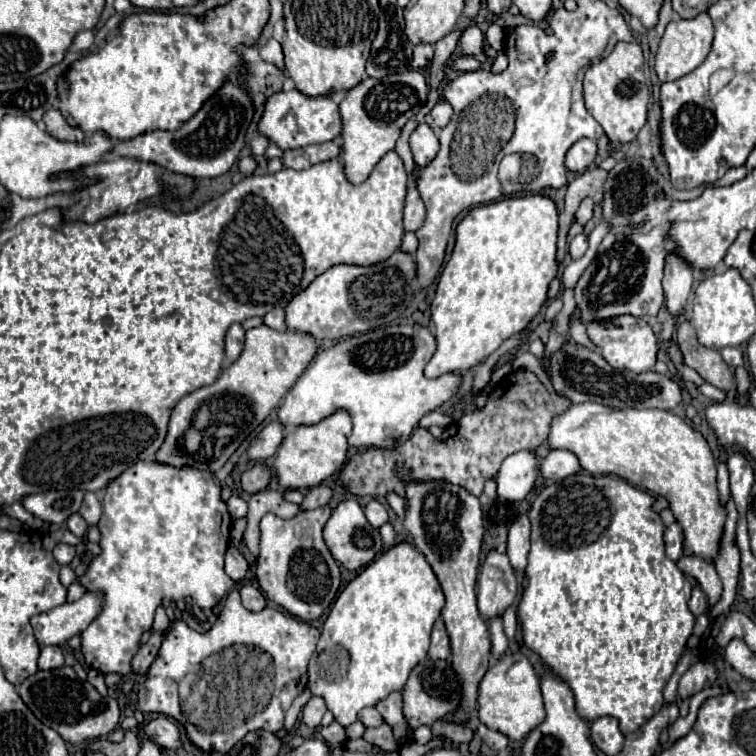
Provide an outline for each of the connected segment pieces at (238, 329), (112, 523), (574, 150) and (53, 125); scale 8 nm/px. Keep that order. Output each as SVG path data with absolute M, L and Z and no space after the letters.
M233 324L227 332L227 338L225 338L225 354L231 362L235 362L239 358L243 344L245 344L245 330L241 324Z
M137 462L127 468L103 494L103 516L99 520L103 552L91 560L89 570L79 582L87 590L103 590L105 602L101 614L81 632L81 652L89 668L101 674L129 674L131 658L139 650L141 636L153 626L155 610L165 596L183 600L191 596L199 608L213 608L231 588L233 580L223 570L223 556L229 542L231 516L221 500L221 486L211 472L175 470L157 462Z
M581 138L577 140L569 150L567 150L567 156L565 156L565 166L571 170L571 172L585 172L593 162L595 162L595 156L597 156L597 144L595 140L591 138Z
M49 110L45 116L43 116L43 122L47 126L47 132L57 138L57 140L63 140L63 142L75 142L79 136L83 136L83 132L79 128L71 128L67 126L65 118L59 114L59 110Z

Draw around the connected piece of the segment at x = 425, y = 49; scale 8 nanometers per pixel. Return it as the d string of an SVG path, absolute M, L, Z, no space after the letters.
M417 44L415 50L413 50L413 60L411 60L411 66L415 70L421 70L421 68L427 68L431 58L433 58L433 44Z

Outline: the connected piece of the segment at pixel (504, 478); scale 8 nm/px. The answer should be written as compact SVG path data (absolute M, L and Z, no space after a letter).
M521 450L507 456L495 476L497 496L511 502L523 500L535 484L537 464L539 462L535 458L535 452L529 452L529 450Z

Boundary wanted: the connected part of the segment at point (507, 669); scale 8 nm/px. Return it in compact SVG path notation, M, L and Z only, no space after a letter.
M505 654L495 662L479 684L479 720L509 740L525 740L545 720L541 680L525 654Z

